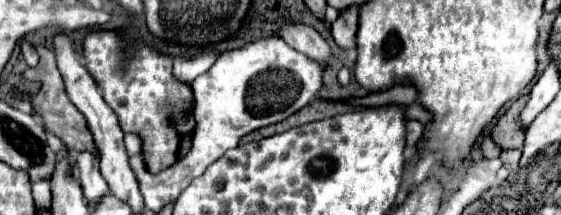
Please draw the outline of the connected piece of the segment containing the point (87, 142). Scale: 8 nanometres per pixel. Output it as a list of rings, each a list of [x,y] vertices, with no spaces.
[[[37,47],[37,53],[39,53],[39,63],[37,67],[33,69],[27,69],[23,75],[29,77],[29,79],[37,79],[41,81],[41,91],[35,95],[33,99],[33,107],[35,111],[39,113],[41,121],[43,121],[43,127],[47,131],[51,131],[53,135],[57,135],[63,145],[71,151],[89,151],[91,155],[99,157],[97,153],[97,147],[93,143],[93,135],[87,127],[87,121],[85,117],[79,113],[79,109],[67,99],[67,93],[65,93],[65,85],[63,85],[63,79],[59,75],[59,69],[57,69],[57,63],[55,63],[55,53],[51,49],[45,49],[45,47]]]

